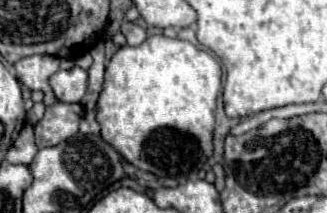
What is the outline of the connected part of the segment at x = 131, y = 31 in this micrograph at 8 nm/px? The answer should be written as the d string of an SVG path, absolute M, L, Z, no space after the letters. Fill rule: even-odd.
M125 20L125 22L123 22L121 32L125 34L125 38L127 38L127 44L129 44L129 46L139 46L139 44L141 44L141 42L145 42L145 38L147 38L145 28L141 28L141 26L137 26L135 22L129 22L129 20Z

